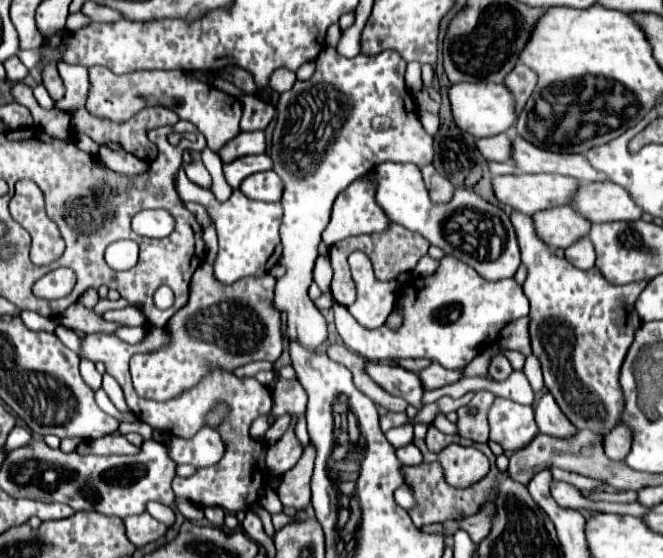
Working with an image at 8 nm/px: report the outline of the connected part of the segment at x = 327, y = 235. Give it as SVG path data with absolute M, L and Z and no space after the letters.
M362 177L338 195L338 199L334 201L330 223L322 235L322 241L326 245L334 245L340 239L352 235L384 231L388 227L390 221L376 205L374 191L376 185Z

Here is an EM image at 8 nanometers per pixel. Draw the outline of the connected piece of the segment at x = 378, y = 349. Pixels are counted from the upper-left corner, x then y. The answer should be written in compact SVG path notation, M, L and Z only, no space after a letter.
M446 255L436 273L428 275L426 283L422 279L420 285L418 279L412 279L400 287L394 307L394 311L402 315L402 325L398 329L382 325L370 331L362 327L346 307L334 303L336 329L342 341L368 361L426 357L440 363L444 369L462 369L484 351L488 343L498 339L498 333L506 323L526 317L530 311L528 299L514 279L486 281L472 267L450 255Z

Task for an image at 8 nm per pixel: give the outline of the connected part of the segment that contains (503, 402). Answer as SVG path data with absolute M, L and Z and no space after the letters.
M496 399L488 413L490 439L500 443L504 451L512 453L524 449L538 433L532 407L514 403L510 399Z

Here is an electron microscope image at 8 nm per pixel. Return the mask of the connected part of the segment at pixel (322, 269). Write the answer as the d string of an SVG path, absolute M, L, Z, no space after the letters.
M320 255L320 257L316 259L316 267L314 267L314 281L316 281L316 285L320 287L320 291L322 291L322 293L330 291L332 267L330 267L330 263L328 263L328 257L324 257L324 255Z

